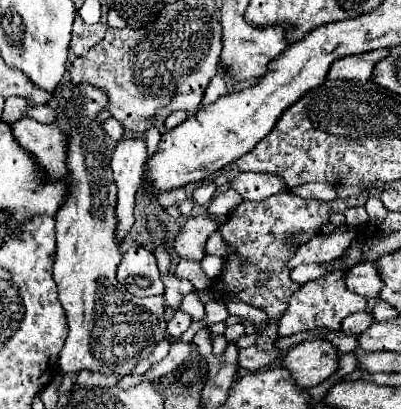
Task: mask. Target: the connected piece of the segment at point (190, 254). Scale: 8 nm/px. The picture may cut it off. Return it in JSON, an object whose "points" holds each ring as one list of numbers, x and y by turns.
{"points":[[199,215,199,217,189,217,187,223,183,225,183,229,179,231,177,239,175,239,175,251,179,257,183,259,195,259,201,261,205,255,205,243,207,237,219,229,219,221,211,219,207,215]]}

